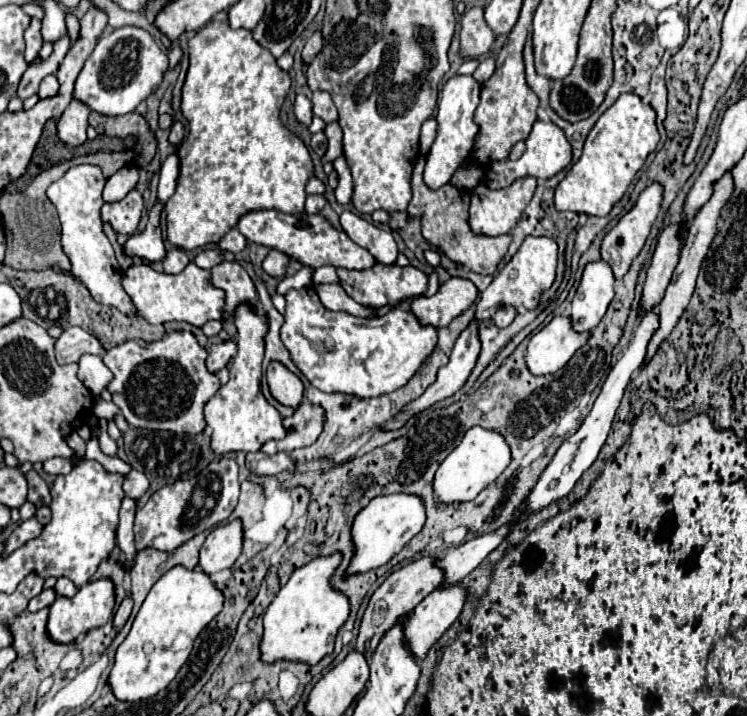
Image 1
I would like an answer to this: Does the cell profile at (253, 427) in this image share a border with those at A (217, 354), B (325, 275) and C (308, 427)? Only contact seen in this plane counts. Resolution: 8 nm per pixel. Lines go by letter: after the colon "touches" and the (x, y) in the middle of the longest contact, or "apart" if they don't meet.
A: touches (235, 353)
B: apart
C: touches (275, 439)

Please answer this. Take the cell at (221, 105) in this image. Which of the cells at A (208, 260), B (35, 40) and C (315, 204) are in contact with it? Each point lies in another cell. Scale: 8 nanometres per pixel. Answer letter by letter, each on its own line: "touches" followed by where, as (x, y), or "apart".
A: touches (209, 245)
B: apart
C: touches (305, 203)

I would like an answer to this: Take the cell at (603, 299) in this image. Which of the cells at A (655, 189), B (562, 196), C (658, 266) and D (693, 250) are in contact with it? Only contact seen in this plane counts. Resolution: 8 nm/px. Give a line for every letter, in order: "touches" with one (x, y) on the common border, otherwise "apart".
A: touches (610, 267)
B: apart
C: apart
D: apart

